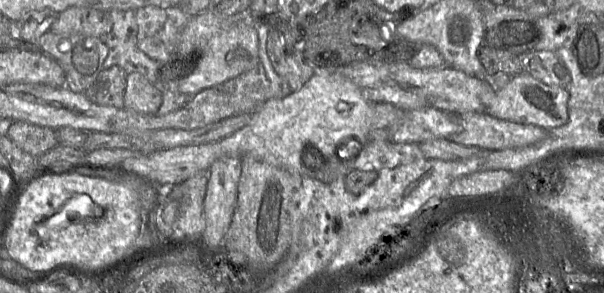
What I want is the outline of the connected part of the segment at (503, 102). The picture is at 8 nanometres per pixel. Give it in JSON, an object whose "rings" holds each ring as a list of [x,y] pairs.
{"rings":[[[524,71],[513,76],[503,88],[495,92],[485,112],[496,118],[551,130],[568,121],[568,101],[566,89],[545,84]]]}

